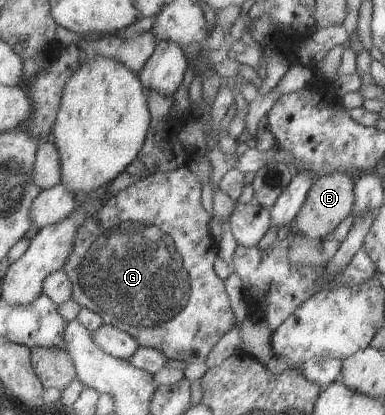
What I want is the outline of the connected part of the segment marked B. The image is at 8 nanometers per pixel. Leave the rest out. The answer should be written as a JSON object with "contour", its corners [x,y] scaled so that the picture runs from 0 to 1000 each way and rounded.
{"contour":[[[862,414],[823,424],[761,530],[761,554],[810,576],[842,576],[917,506],[917,451],[914,429],[894,414]]]}

